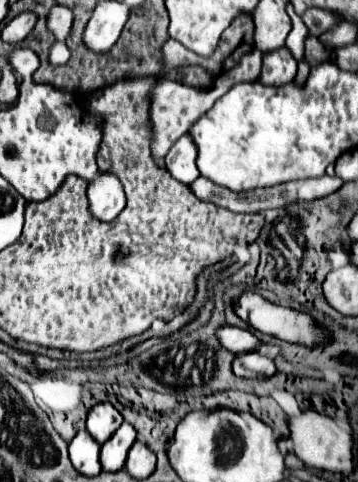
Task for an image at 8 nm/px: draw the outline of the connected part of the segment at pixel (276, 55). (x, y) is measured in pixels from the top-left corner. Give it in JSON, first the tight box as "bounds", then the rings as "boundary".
{"bounds":[259,46,297,86],"boundary":[[[287,46],[263,54],[263,70],[259,82],[265,82],[267,86],[281,86],[285,82],[291,82],[295,74],[297,74],[297,60],[293,58]]]}

